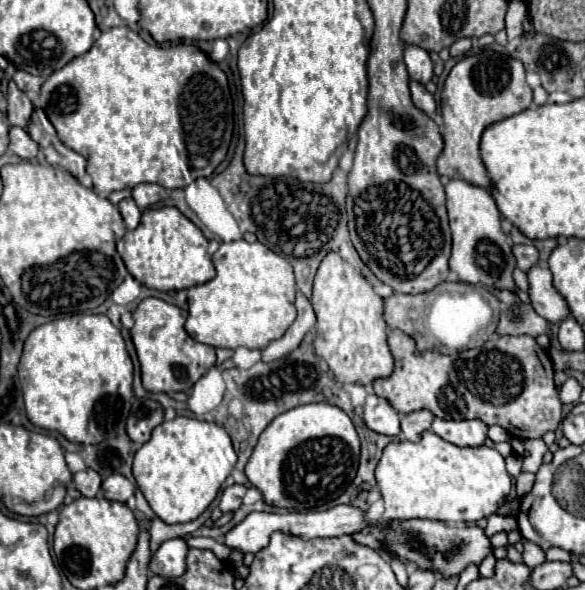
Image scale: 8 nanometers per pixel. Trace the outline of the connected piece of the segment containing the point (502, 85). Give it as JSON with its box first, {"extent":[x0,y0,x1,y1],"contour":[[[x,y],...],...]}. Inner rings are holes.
{"extent":[437,49,533,189],"contour":[[[483,49],[477,55],[463,57],[449,73],[441,93],[441,115],[445,121],[445,149],[437,159],[437,171],[447,179],[463,179],[471,185],[489,189],[491,181],[481,163],[479,141],[483,131],[503,119],[509,119],[531,107],[533,91],[525,81],[523,63],[513,57]]]}

